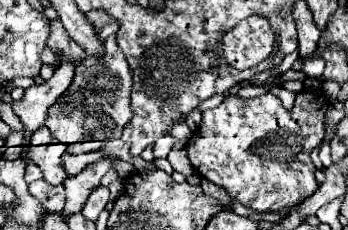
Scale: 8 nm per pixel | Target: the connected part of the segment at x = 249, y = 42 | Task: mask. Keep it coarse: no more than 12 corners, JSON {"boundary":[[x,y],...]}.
{"boundary":[[252,16],[224,36],[226,60],[242,70],[274,50],[266,18]]}

